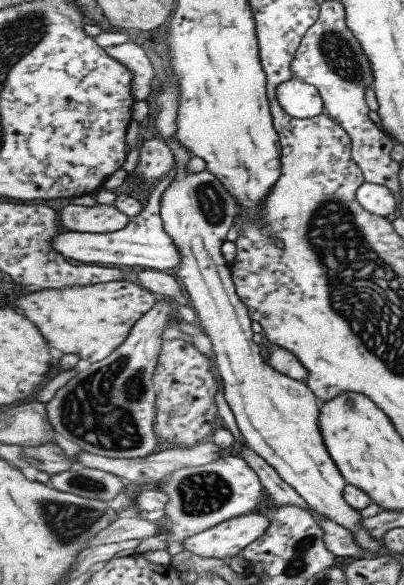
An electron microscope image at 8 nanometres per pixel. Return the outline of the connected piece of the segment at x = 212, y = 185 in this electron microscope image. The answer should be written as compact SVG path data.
M172 72L172 76L166 79L165 89L155 98L161 108L155 126L160 133L159 138L173 149L177 162L175 169L178 170L176 179L163 195L161 215L164 228L183 253L183 264L173 273L185 285L195 316L211 340L226 402L244 441L273 466L287 484L297 489L313 512L346 528L363 552L383 553L380 542L372 539L363 528L360 512L345 501L346 482L328 455L319 432L319 400L307 384L275 370L268 360L263 359L259 344L253 340L255 332L251 328L250 310L239 297L231 278L230 265L222 252L223 242L227 241L227 234L234 226L241 206L215 173L207 170L187 172L187 162L194 153L177 137L180 96L181 84L177 73Z

